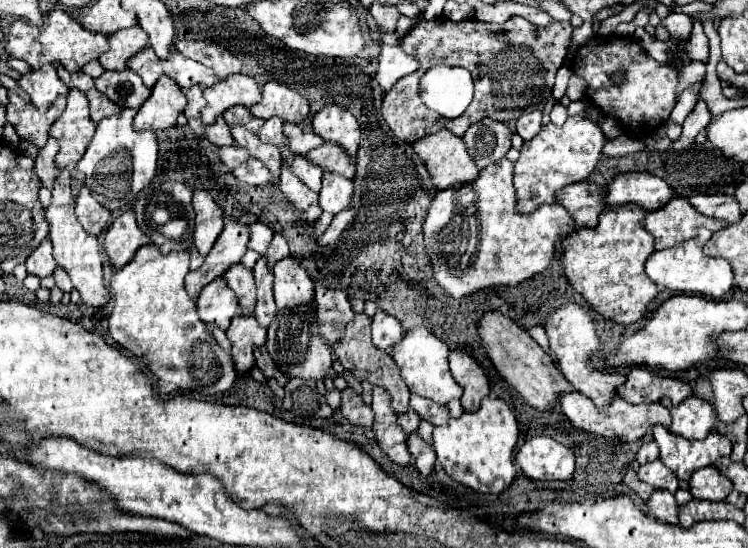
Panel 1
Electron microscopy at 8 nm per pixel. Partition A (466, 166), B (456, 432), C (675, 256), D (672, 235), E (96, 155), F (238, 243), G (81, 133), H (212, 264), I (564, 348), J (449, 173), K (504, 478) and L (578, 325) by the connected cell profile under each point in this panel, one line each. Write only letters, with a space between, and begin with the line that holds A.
A J
B K
C
D
E
F H
G
I L

